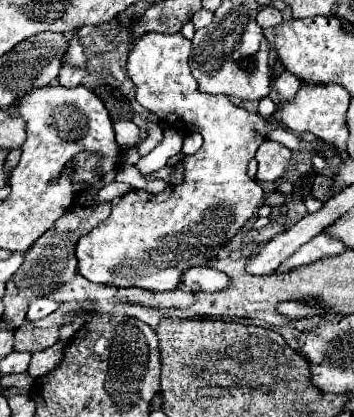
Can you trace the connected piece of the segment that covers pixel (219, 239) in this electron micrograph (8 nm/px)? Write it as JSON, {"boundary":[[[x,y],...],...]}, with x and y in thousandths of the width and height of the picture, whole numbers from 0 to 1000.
{"boundary":[[[412,79],[395,94],[373,94],[362,132],[362,180],[384,204],[384,242],[429,266],[446,290],[497,305],[514,319],[565,319],[571,357],[554,372],[520,376],[520,439],[480,444],[446,463],[367,458],[316,496],[305,525],[237,564],[215,588],[220,655],[260,679],[299,679],[328,688],[401,688],[424,698],[486,698],[508,683],[508,659],[542,635],[582,635],[610,616],[610,602],[638,588],[672,549],[718,516],[734,496],[746,458],[729,434],[706,429],[695,415],[701,386],[720,376],[729,348],[757,333],[751,295],[734,276],[701,271],[644,242],[638,228],[565,223],[554,189],[537,175],[537,98],[508,79]]]}

